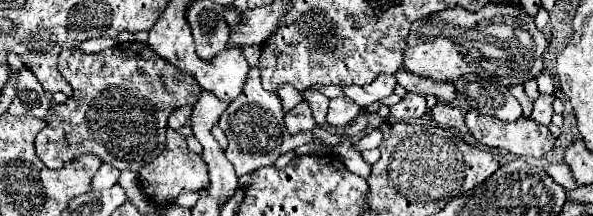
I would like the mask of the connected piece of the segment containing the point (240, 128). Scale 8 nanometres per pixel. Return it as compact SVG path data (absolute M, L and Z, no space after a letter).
M261 45L243 47L243 55L251 67L249 79L245 83L241 97L237 97L237 101L233 101L219 117L219 127L223 129L223 133L229 141L225 155L235 165L235 171L239 177L245 173L251 173L259 167L273 165L279 159L279 155L287 153L289 149L295 149L297 145L311 143L315 139L313 131L301 131L297 135L287 133L285 123L283 123L283 105L281 105L279 95L265 91L261 81L259 81L257 65L259 65L259 57L261 57Z

